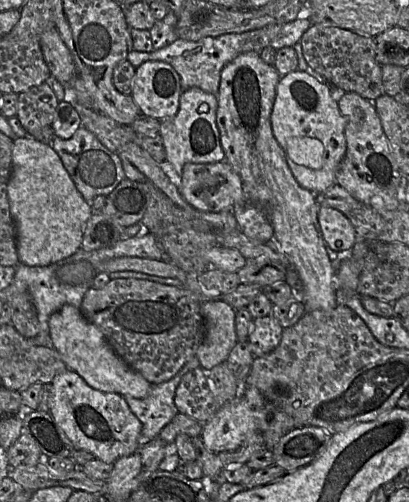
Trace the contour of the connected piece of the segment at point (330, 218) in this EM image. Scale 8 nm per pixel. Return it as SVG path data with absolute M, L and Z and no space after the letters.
M320 205L318 225L324 243L335 252L350 252L357 243L357 235L353 225L337 209Z

